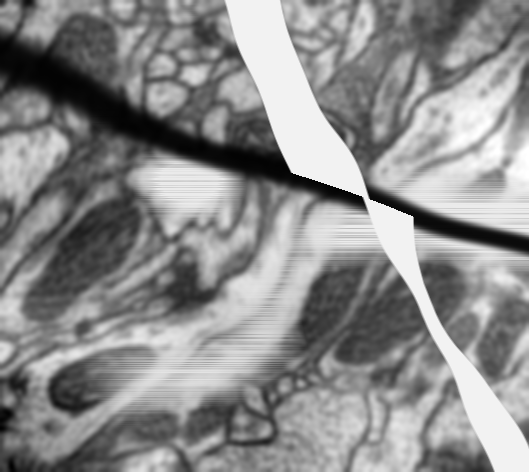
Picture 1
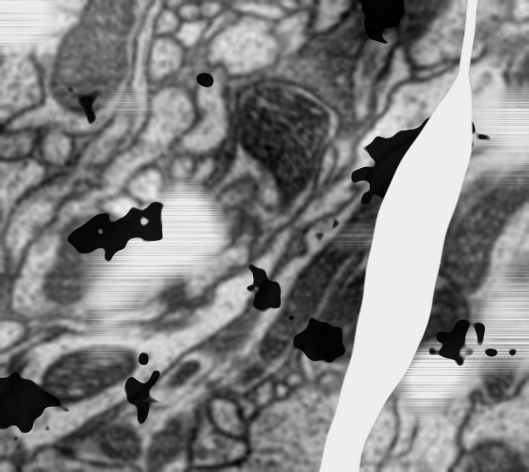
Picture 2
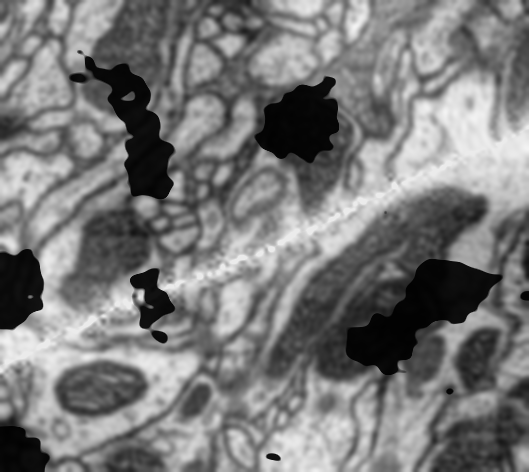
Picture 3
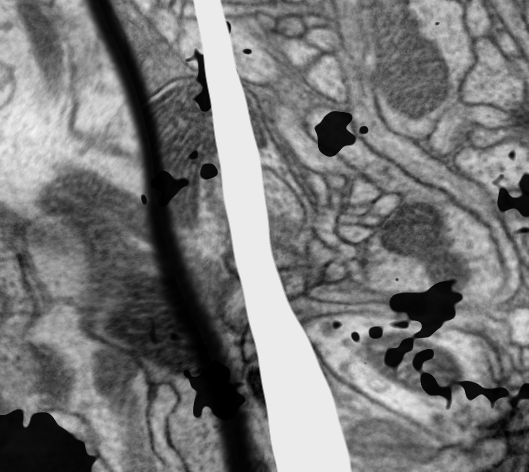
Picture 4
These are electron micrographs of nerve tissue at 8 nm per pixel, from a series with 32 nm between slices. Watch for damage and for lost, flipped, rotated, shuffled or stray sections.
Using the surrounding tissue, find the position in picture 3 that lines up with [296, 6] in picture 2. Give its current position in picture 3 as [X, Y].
[327, 24]

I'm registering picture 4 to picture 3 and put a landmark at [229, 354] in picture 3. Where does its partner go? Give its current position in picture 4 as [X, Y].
[234, 344]

